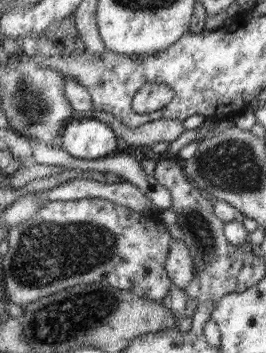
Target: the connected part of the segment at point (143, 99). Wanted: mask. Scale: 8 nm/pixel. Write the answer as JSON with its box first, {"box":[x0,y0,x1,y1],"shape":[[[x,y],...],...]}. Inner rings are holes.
{"box":[132,83,174,114],"shape":[[[147,83],[132,99],[132,110],[139,114],[164,112],[174,98],[174,91],[164,83]]]}

